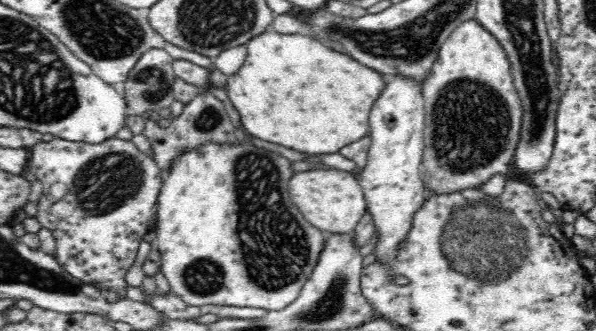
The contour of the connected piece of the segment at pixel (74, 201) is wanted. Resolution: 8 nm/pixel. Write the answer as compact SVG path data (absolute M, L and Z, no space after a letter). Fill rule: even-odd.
M54 138L51 142L41 141L39 144L32 146L32 154L30 154L30 162L28 169L36 175L36 178L42 183L42 196L38 205L37 219L44 228L48 228L52 232L56 242L56 261L60 263L62 269L68 272L69 276L80 280L81 282L94 285L98 291L104 293L106 290L115 290L120 294L120 298L126 297L125 288L128 286L125 282L125 276L134 264L134 258L138 248L140 248L140 240L149 231L152 220L157 218L157 199L160 189L163 185L161 177L161 169L157 166L155 160L148 153L140 152L131 140L123 140L112 138L105 140L101 144L88 144L84 142L71 142L68 140Z

